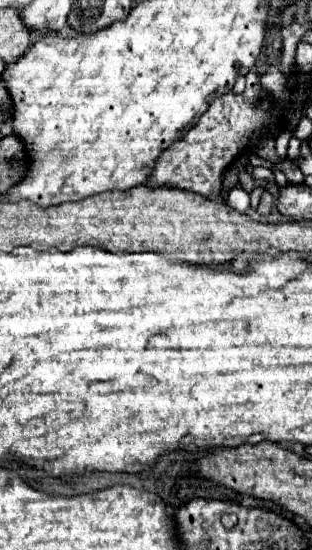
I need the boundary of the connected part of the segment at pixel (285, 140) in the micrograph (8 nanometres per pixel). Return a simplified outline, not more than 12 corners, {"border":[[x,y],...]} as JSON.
{"border":[[285,130],[275,139],[280,161],[287,159],[292,131]]}

